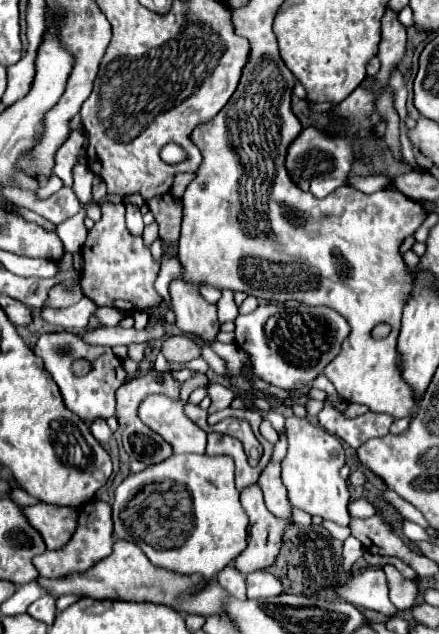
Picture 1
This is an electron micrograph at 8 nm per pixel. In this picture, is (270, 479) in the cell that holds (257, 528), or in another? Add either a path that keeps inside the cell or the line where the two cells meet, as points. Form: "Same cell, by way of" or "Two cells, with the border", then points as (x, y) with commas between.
Two cells, with the border (257, 484), (260, 486), (260, 489), (262, 490), (266, 507), (274, 515), (276, 515), (276, 517), (281, 517), (285, 520), (291, 520)

